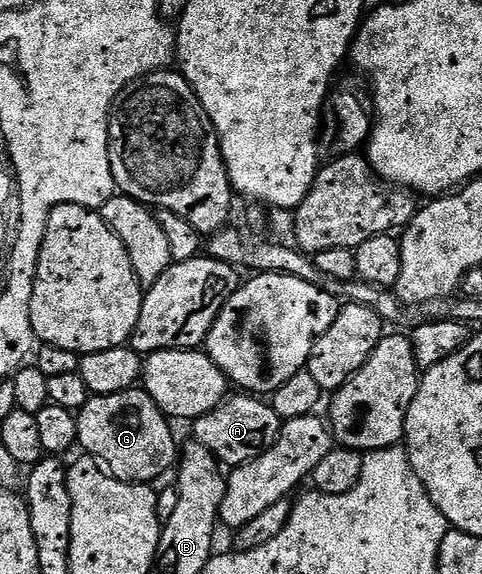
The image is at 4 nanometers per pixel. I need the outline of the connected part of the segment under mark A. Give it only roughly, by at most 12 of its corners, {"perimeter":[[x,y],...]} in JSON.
{"perimeter":[[228,396],[196,417],[194,440],[224,466],[273,447],[283,421],[266,400]]}

